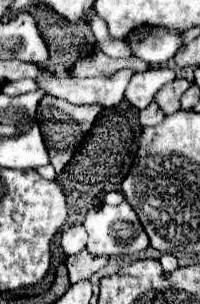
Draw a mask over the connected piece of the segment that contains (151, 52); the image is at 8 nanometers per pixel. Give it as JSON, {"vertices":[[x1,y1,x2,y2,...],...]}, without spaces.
{"vertices":[[142,27,126,37,126,43,132,47,134,55,146,61,150,67,160,67,180,47,180,35,160,27]]}

